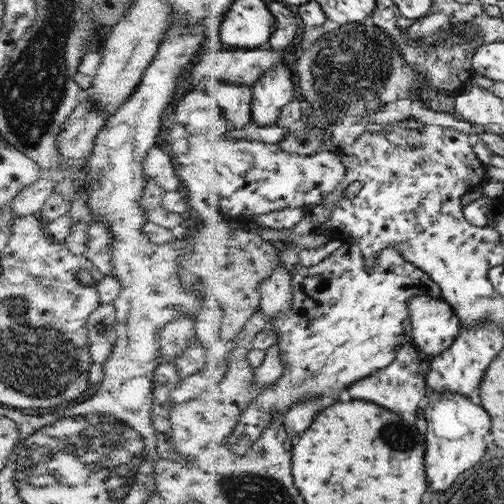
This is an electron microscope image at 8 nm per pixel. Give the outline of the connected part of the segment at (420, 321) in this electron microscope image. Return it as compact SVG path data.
M434 294L416 295L411 306L415 344L434 359L442 356L456 343L458 330L461 330L456 309Z

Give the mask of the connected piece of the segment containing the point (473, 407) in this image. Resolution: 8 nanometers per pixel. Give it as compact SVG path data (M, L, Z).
M431 392L424 406L428 422L428 474L438 492L452 488L458 474L470 470L486 452L484 436L490 432L490 416L470 398L456 392Z

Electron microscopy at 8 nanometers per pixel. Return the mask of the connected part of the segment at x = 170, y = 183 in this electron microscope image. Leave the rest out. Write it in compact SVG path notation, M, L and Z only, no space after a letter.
M158 146L146 152L143 171L145 179L152 179L165 191L174 192L182 187L181 178L172 164L171 156Z

